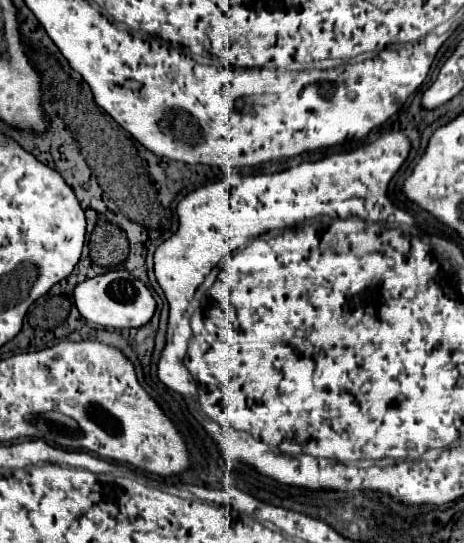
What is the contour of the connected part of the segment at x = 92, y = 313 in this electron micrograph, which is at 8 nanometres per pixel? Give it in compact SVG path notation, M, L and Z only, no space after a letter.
M112 269L76 285L74 303L86 321L110 329L142 327L152 319L156 311L156 301L150 289L126 269Z

